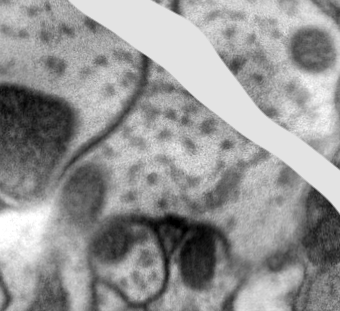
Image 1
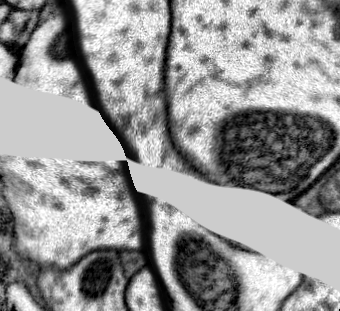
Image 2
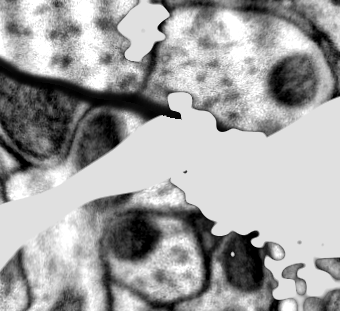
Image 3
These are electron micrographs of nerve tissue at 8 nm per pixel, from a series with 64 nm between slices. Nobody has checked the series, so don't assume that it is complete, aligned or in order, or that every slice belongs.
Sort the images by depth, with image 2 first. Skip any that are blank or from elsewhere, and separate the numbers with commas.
2, 1, 3

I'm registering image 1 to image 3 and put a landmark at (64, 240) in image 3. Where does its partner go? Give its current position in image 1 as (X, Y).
(37, 251)

